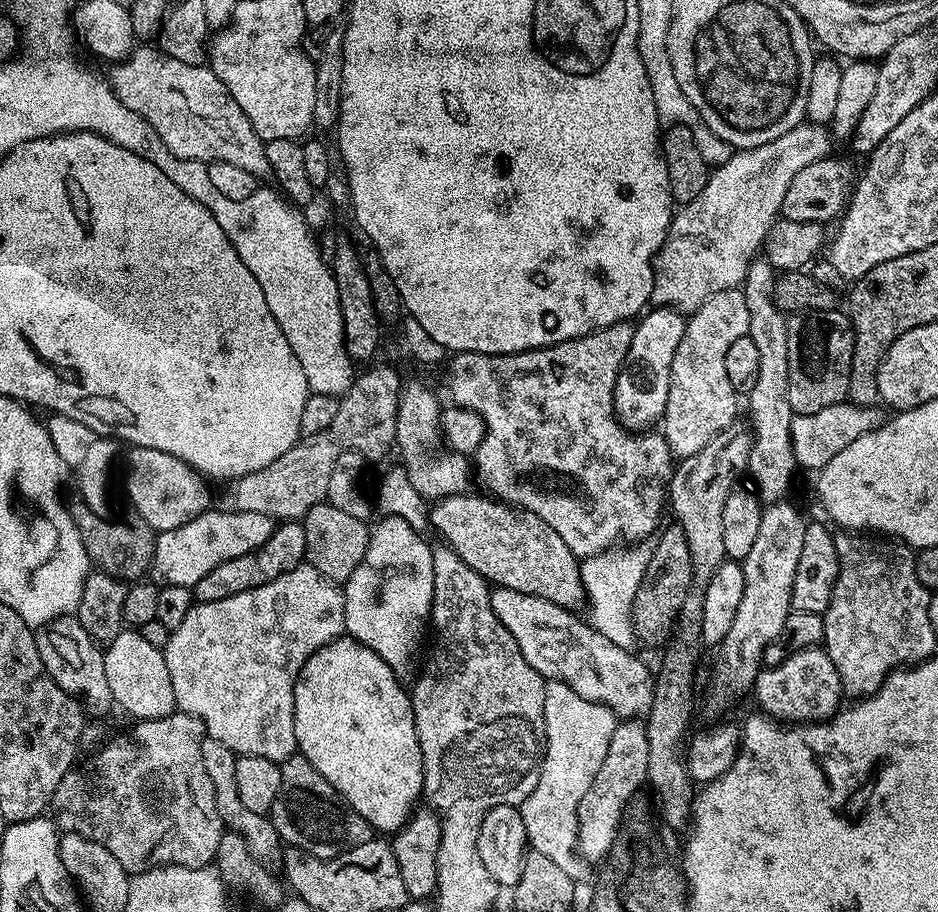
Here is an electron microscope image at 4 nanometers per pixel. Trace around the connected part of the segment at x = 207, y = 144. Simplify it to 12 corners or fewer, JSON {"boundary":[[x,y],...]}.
{"boundary":[[159,47],[106,79],[179,160],[271,172],[222,80]]}

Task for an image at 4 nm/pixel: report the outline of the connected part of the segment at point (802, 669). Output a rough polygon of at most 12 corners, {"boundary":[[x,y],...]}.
{"boundary":[[820,646],[761,667],[763,715],[789,724],[831,720],[838,670]]}

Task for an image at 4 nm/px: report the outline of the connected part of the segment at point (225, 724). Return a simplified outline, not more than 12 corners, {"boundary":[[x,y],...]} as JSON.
{"boundary":[[307,562],[193,603],[176,707],[237,756],[297,751],[294,686],[345,635]]}

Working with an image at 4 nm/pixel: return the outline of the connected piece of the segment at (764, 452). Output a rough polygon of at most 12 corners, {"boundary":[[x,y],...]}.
{"boundary":[[752,261],[742,285],[758,382],[747,393],[747,475],[761,501],[783,500],[792,449],[789,317],[777,269]]}

